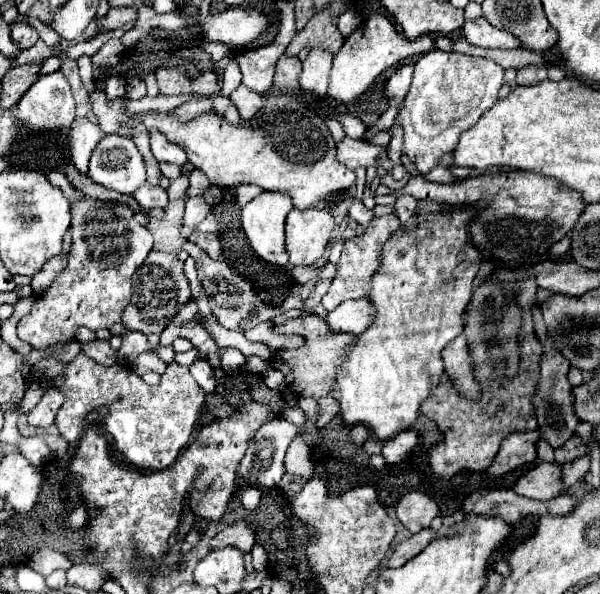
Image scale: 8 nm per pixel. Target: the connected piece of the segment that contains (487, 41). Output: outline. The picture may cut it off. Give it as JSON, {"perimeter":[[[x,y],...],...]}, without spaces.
{"perimeter":[[[484,17],[466,21],[462,31],[464,31],[464,39],[472,45],[478,45],[478,47],[486,47],[486,49],[488,47],[498,47],[498,49],[516,49],[516,47],[520,47],[516,37],[512,37],[508,31],[494,29]]]}

